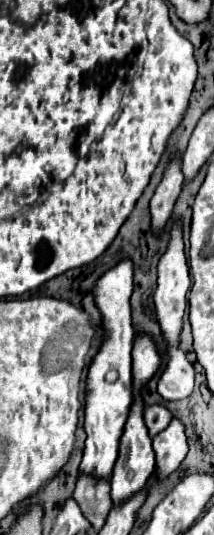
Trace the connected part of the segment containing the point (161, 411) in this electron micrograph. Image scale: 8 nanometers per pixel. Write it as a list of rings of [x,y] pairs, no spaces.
[[[150,405],[144,409],[144,423],[148,427],[150,437],[160,433],[164,427],[168,427],[170,419],[172,419],[172,413],[162,405]]]

